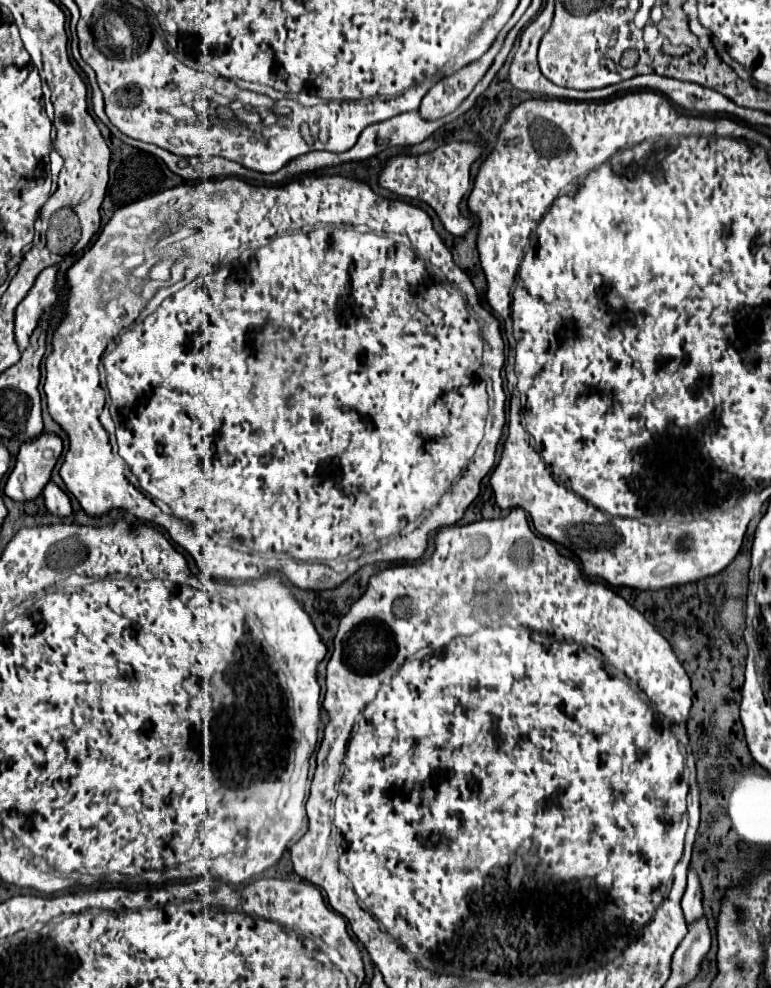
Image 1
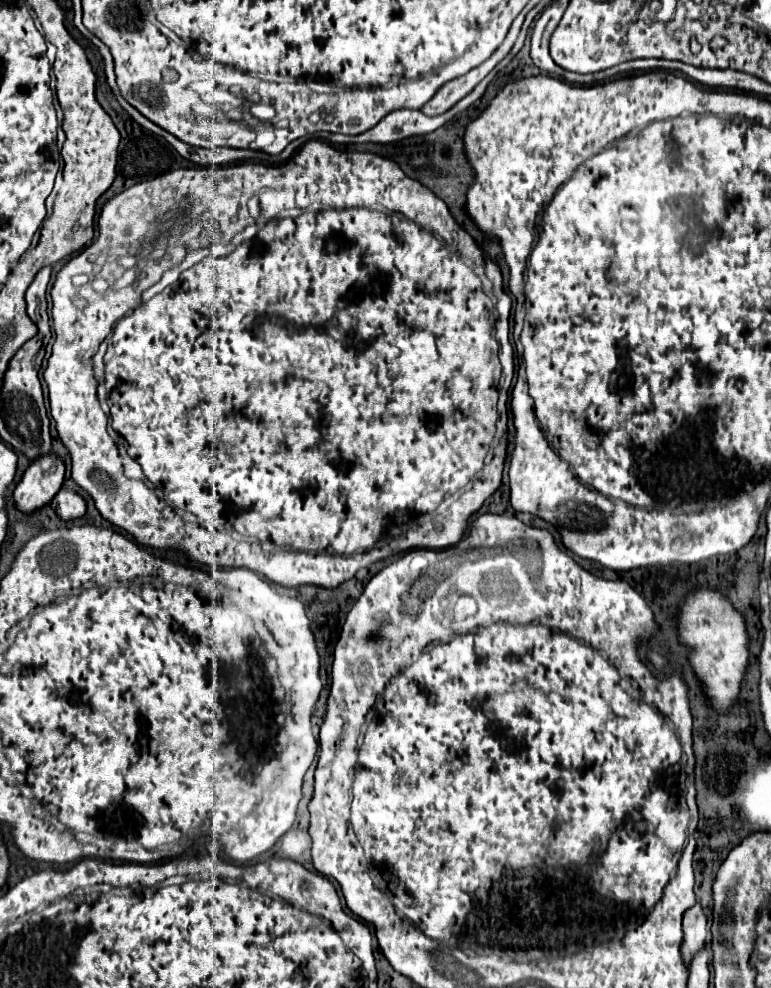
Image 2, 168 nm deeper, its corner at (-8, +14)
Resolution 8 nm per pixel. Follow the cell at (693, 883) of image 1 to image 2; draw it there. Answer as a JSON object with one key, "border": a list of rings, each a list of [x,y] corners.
{"border":[[[700,904],[692,906],[684,914],[682,932],[684,932],[684,940],[680,946],[680,954],[682,954],[684,966],[688,968],[688,964],[692,962],[692,956],[696,952],[700,952],[700,948],[704,948],[704,944],[706,944],[706,914],[700,908]]]}

